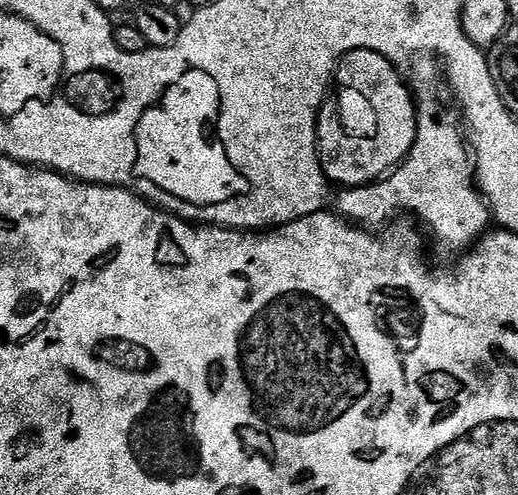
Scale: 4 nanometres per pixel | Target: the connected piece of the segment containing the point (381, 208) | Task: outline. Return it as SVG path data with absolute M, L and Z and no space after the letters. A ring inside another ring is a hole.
M436 75L419 76L418 90L416 86L418 135L406 161L381 182L343 189L336 210L341 217L363 228L385 227L407 210L442 241L448 253L458 256L469 251L491 229L492 215L487 199L476 185L476 166L467 135L463 127L462 130L458 127L459 115L453 105L446 103L444 86L443 90Z

